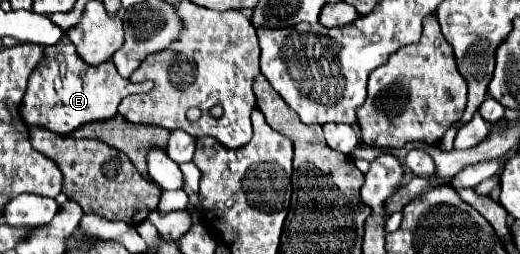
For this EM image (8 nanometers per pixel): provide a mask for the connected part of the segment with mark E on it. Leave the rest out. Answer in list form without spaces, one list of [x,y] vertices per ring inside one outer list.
[[[62,37],[58,41],[58,45],[52,45],[52,47],[44,47],[44,59],[42,63],[32,71],[30,75],[30,81],[28,81],[28,91],[24,95],[24,101],[20,105],[20,115],[22,119],[28,123],[28,125],[42,125],[54,133],[70,133],[74,129],[78,129],[80,125],[84,123],[90,123],[90,121],[104,121],[104,119],[110,119],[118,113],[118,105],[120,101],[126,97],[126,95],[132,95],[132,93],[148,93],[152,89],[152,81],[144,81],[144,83],[132,83],[124,77],[120,77],[120,73],[114,69],[114,63],[108,61],[108,63],[102,63],[102,65],[88,65],[80,59],[80,55],[76,53],[74,45]]]

